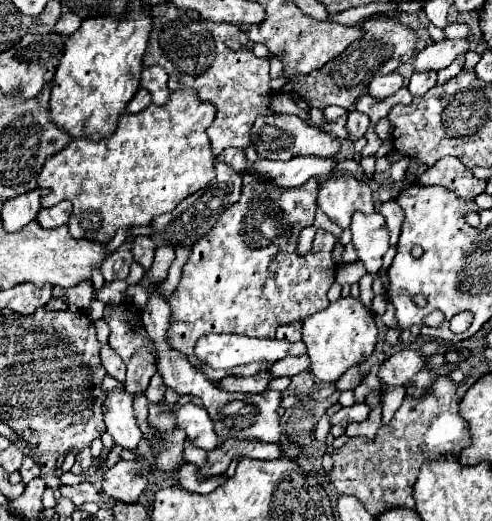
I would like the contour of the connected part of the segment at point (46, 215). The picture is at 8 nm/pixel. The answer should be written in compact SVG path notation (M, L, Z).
M61 201L61 203L57 203L57 205L51 207L51 209L41 209L37 221L39 221L39 225L45 227L45 229L55 229L55 227L67 225L69 215L71 215L71 205L69 205L69 201Z

